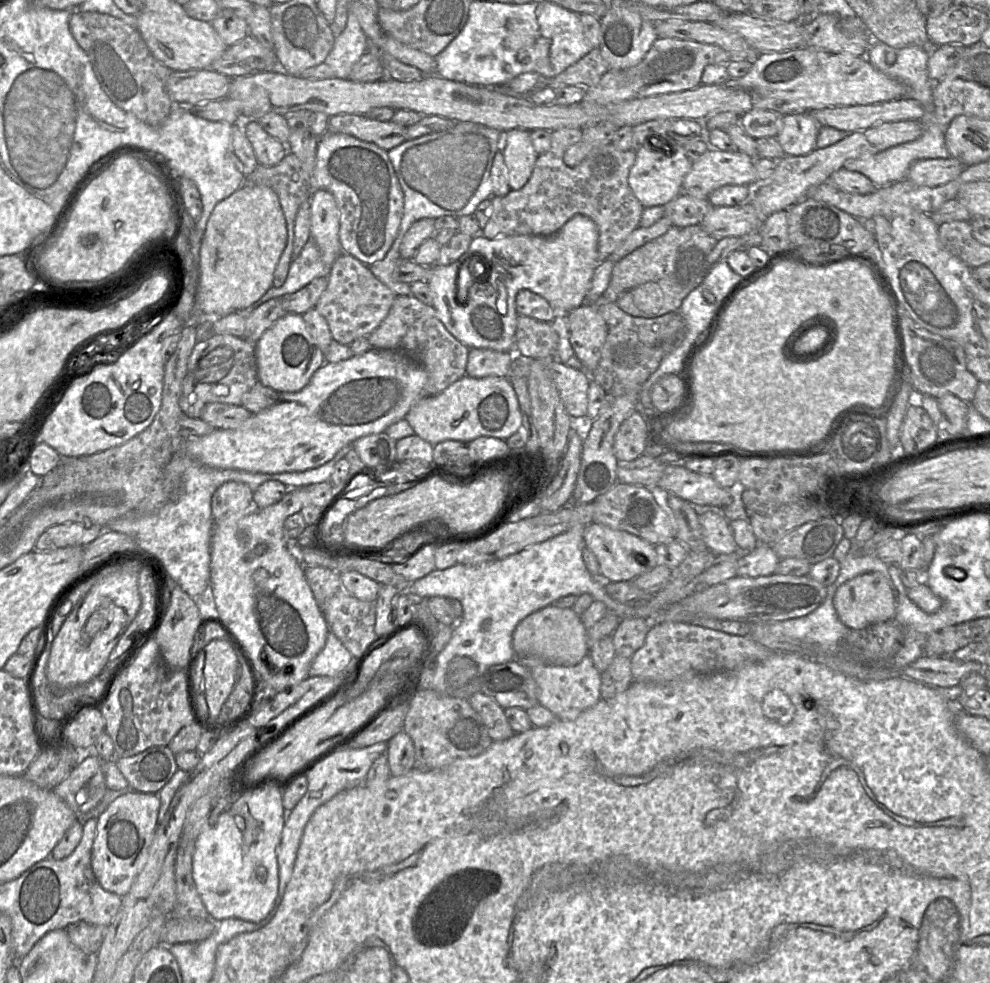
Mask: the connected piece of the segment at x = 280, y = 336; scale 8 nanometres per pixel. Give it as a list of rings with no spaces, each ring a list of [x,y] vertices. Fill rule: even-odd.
[[[287,313],[276,320],[255,343],[258,381],[278,393],[298,392],[326,363],[324,353],[315,345],[302,315]]]

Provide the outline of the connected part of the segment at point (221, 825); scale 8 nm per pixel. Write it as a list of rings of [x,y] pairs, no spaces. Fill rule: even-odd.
[[[274,786],[247,792],[218,816],[212,816],[199,834],[193,855],[193,879],[210,918],[243,919],[251,922],[265,920],[273,909],[279,886],[278,846],[287,812],[283,807],[283,792]]]

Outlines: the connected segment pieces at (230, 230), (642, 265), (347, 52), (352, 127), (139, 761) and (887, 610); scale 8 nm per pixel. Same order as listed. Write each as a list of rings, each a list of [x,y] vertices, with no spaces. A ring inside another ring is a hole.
[[[244,184],[231,196],[219,202],[213,209],[211,216],[208,220],[202,245],[200,248],[199,279],[197,284],[195,303],[192,310],[192,322],[195,323],[195,327],[196,317],[198,317],[199,315],[206,315],[206,317],[212,318],[222,318],[236,311],[243,311],[249,306],[251,306],[254,302],[258,301],[271,287],[273,287],[274,271],[280,259],[280,256],[286,246],[286,242],[287,242],[286,219],[279,202],[279,198],[275,191],[272,190],[271,188],[266,186]]]
[[[701,225],[672,226],[665,234],[647,242],[615,262],[610,283],[603,296],[634,317],[655,318],[679,310],[683,300],[702,283],[711,268],[707,259],[717,241]]]
[[[349,10],[346,27],[335,37],[334,45],[324,63],[340,79],[348,79],[354,64],[369,49],[370,41],[356,15]]]
[[[361,114],[331,116],[327,131],[352,135],[389,151],[407,140],[407,127],[392,121],[377,121]]]
[[[152,746],[130,757],[116,757],[115,762],[128,781],[129,788],[142,793],[158,794],[178,770],[175,754],[168,746]]]
[[[879,572],[865,573],[843,583],[835,592],[834,607],[841,622],[849,629],[862,629],[894,618],[896,592],[892,582]]]

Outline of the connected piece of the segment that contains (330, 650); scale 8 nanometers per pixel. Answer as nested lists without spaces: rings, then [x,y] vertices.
[[[329,631],[324,647],[309,667],[308,676],[333,677],[342,674],[345,668],[352,664],[354,659],[335,634]]]

